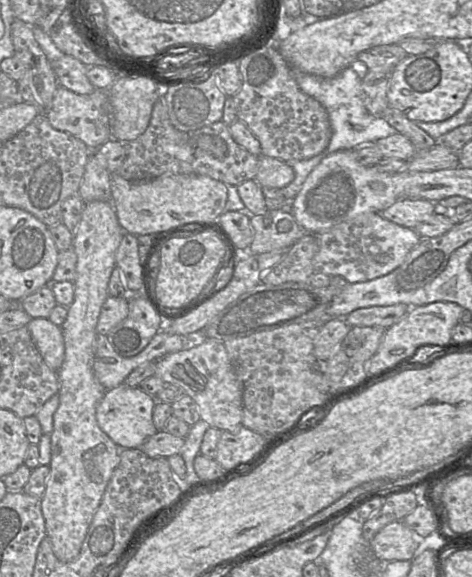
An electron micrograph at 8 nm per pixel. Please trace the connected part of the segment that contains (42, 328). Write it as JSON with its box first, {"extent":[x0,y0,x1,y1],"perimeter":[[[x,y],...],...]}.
{"extent":[27,318,65,371],"perimeter":[[[32,318],[27,328],[44,362],[53,371],[58,371],[65,354],[61,326],[55,325],[48,318]]]}

